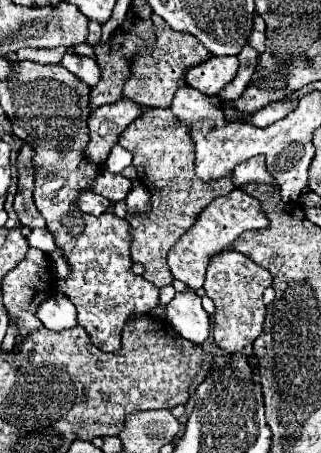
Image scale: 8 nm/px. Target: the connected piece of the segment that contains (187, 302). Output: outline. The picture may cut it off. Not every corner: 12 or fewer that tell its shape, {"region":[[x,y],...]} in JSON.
{"region":[[176,294],[166,320],[186,340],[202,346],[210,316],[200,296]]}

